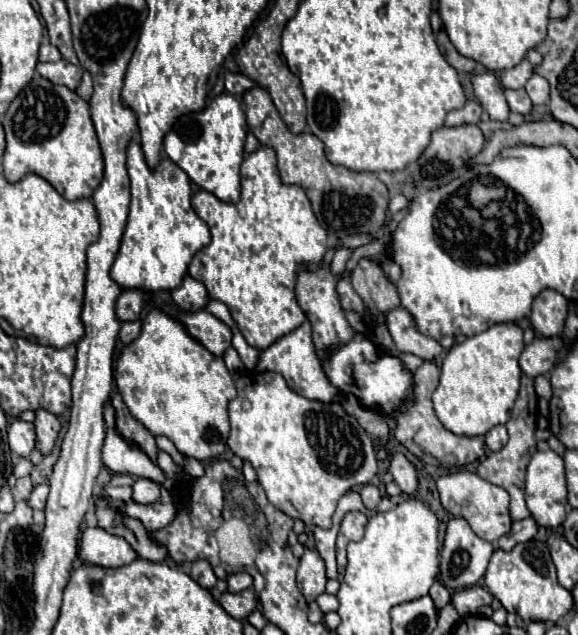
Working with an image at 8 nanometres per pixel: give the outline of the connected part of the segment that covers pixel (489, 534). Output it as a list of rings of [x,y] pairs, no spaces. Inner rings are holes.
[[[461,470],[461,474],[441,476],[437,480],[437,488],[441,494],[443,508],[449,510],[453,516],[465,518],[479,538],[483,538],[487,542],[495,542],[503,534],[507,534],[507,530],[511,530],[513,520],[509,516],[509,494],[503,488],[489,484],[487,480],[483,480],[477,474],[467,472],[467,470]]]

